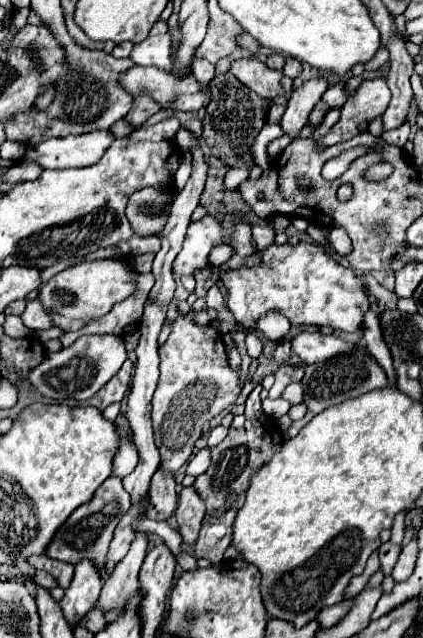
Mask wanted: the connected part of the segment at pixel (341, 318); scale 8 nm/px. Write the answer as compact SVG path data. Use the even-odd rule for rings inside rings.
M238 221L234 225L234 231L230 235L230 247L232 257L220 267L220 281L224 283L228 291L228 309L234 313L236 321L246 331L256 331L256 323L262 315L268 311L280 311L292 325L312 325L312 327L332 327L338 331L354 333L362 327L362 317L370 309L368 301L368 289L366 283L354 273L354 269L340 265L326 247L316 245L312 241L300 241L298 245L278 245L272 243L264 251L256 249L256 243L252 239L252 227L248 223Z

